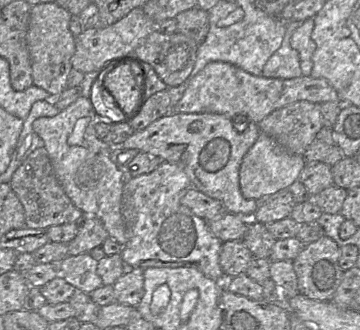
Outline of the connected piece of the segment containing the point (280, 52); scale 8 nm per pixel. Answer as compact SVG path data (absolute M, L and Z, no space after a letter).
M292 21L286 23L286 32L281 46L268 59L262 70L262 76L267 78L293 79L302 76L299 54L290 44L294 31L302 22Z

